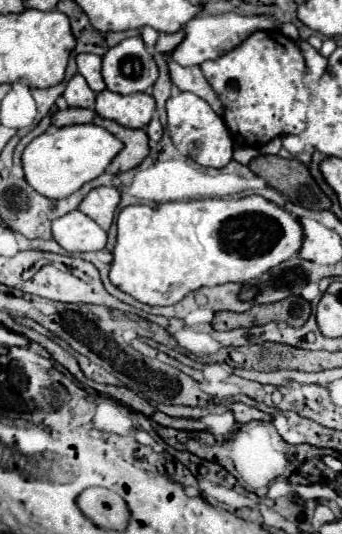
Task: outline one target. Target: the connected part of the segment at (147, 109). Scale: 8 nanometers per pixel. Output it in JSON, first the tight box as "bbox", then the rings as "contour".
{"bbox":[96,90,154,128],"contour":[[[104,90],[96,94],[96,112],[126,128],[146,128],[146,124],[152,120],[154,108],[154,98],[146,92],[122,96]]]}

